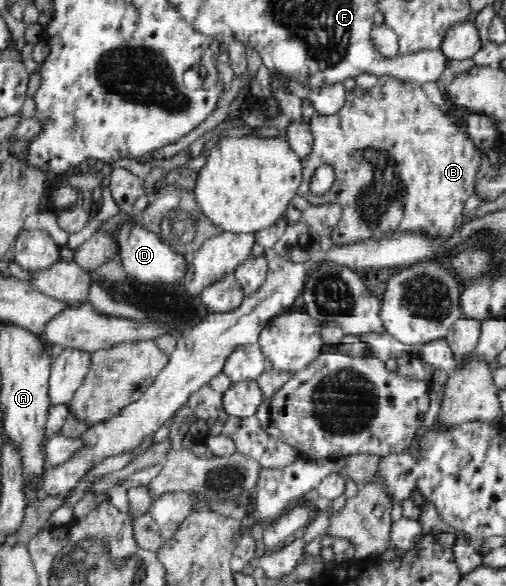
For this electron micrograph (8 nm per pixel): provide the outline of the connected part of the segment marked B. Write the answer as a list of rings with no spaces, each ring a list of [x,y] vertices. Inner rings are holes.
[[[382,75],[377,80],[377,83],[369,89],[363,89],[356,86],[354,89],[346,91],[346,103],[343,109],[336,115],[321,116],[317,113],[313,114],[311,120],[308,121],[310,131],[314,136],[313,152],[307,160],[303,160],[303,178],[302,185],[299,187],[297,194],[309,200],[313,204],[324,204],[329,202],[337,202],[343,206],[343,213],[341,213],[341,221],[337,227],[330,234],[332,242],[338,245],[347,245],[354,241],[361,239],[381,239],[381,237],[399,235],[403,231],[413,231],[413,229],[424,229],[424,233],[428,233],[430,237],[449,237],[457,226],[463,223],[463,211],[467,198],[475,198],[475,185],[477,185],[477,173],[479,173],[479,166],[481,165],[481,154],[484,150],[477,148],[471,139],[467,136],[464,127],[457,127],[451,117],[445,115],[441,109],[432,103],[427,98],[421,85],[415,82],[407,82],[397,79],[392,75]],[[322,166],[329,166],[335,172],[335,181],[329,191],[322,194],[315,194],[311,192],[311,181],[315,176],[315,171]]]

